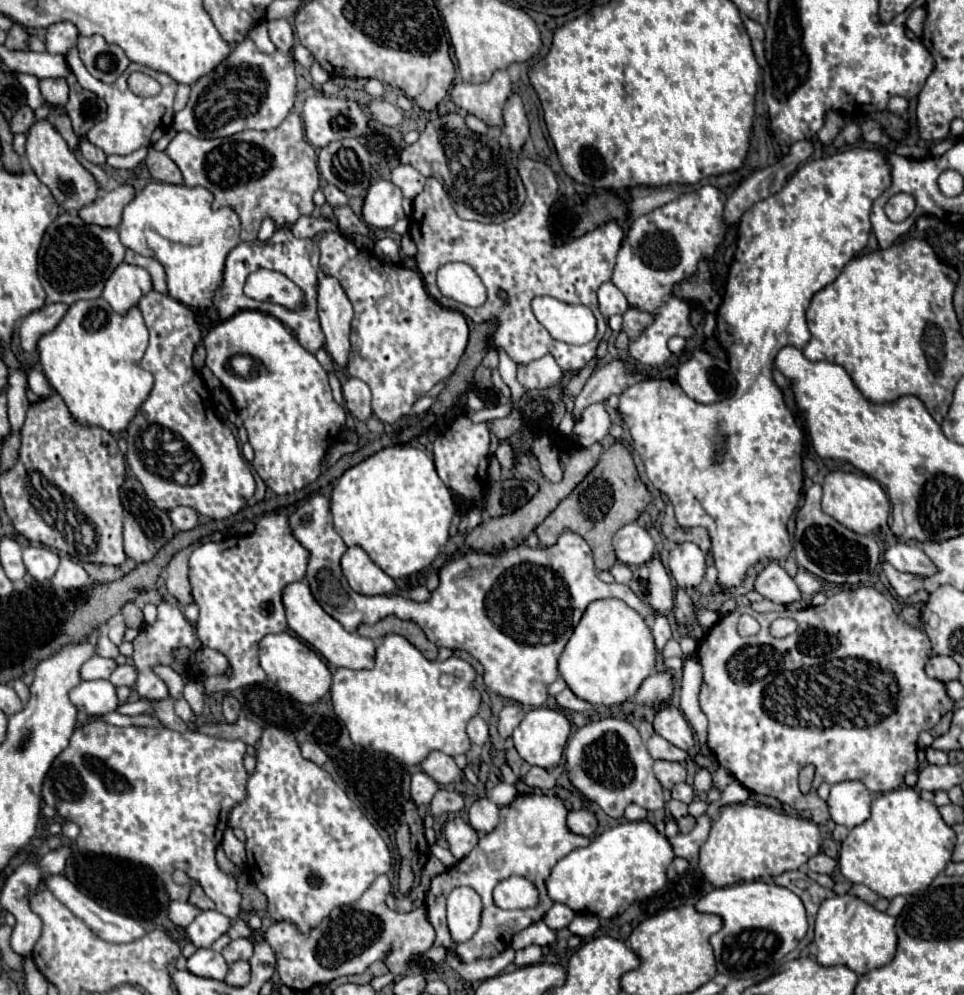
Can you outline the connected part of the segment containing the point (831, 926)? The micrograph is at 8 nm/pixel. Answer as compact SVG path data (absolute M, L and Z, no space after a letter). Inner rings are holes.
M835 895L831 899L825 899L819 907L813 943L817 945L815 961L819 965L823 967L845 965L857 975L863 975L869 973L871 969L887 965L895 955L897 949L895 919L853 895Z

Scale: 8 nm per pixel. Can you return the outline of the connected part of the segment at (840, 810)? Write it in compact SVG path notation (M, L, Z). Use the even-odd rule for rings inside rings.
M843 781L831 785L831 795L827 799L831 819L837 825L853 829L869 819L871 793L861 781Z

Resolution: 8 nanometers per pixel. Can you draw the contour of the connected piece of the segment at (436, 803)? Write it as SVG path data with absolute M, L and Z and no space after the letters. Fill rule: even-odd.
M439 789L431 801L431 809L435 815L443 813L457 813L463 809L463 797L457 791L447 791Z

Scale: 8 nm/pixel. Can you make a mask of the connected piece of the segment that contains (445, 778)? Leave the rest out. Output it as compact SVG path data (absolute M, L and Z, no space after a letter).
M439 751L429 753L429 757L421 763L423 771L433 777L439 785L451 785L451 783L459 783L463 779L461 769L455 765L455 761Z

